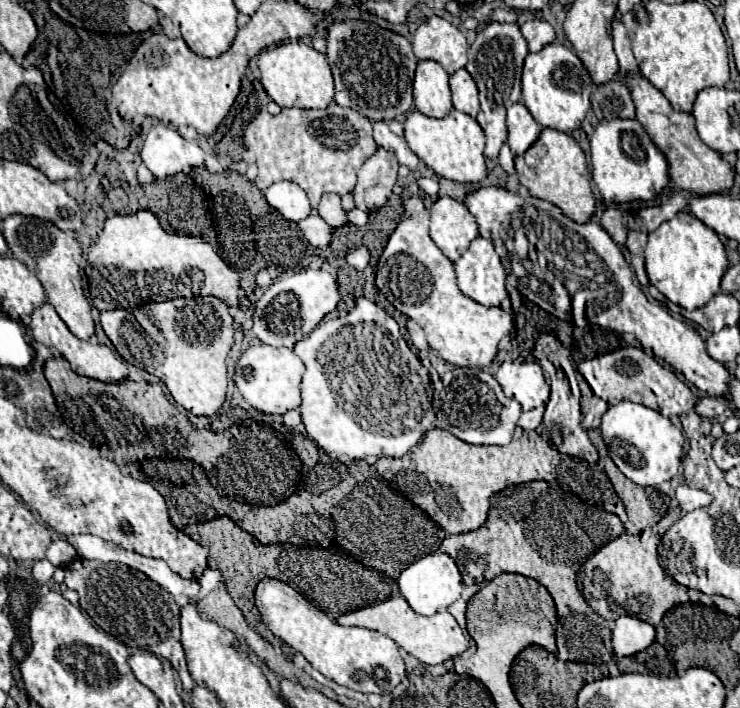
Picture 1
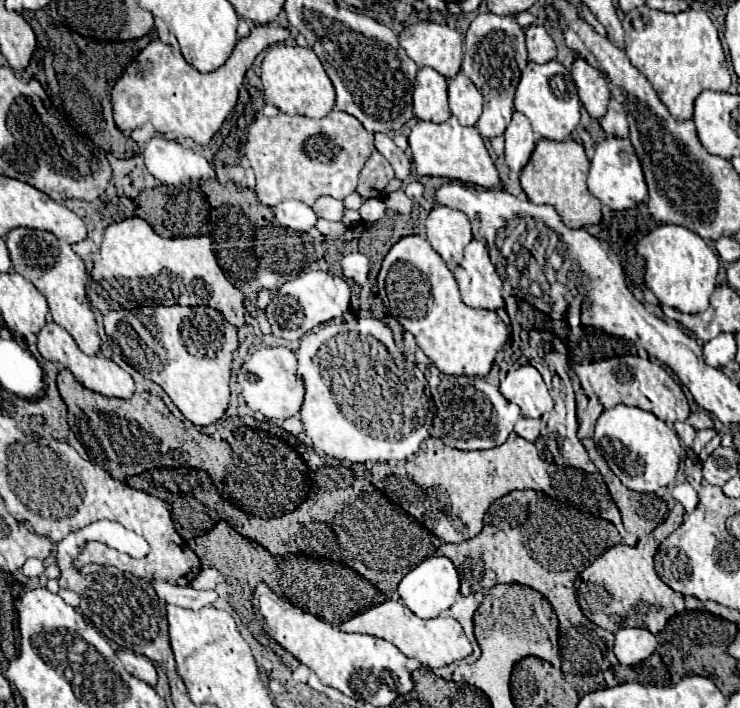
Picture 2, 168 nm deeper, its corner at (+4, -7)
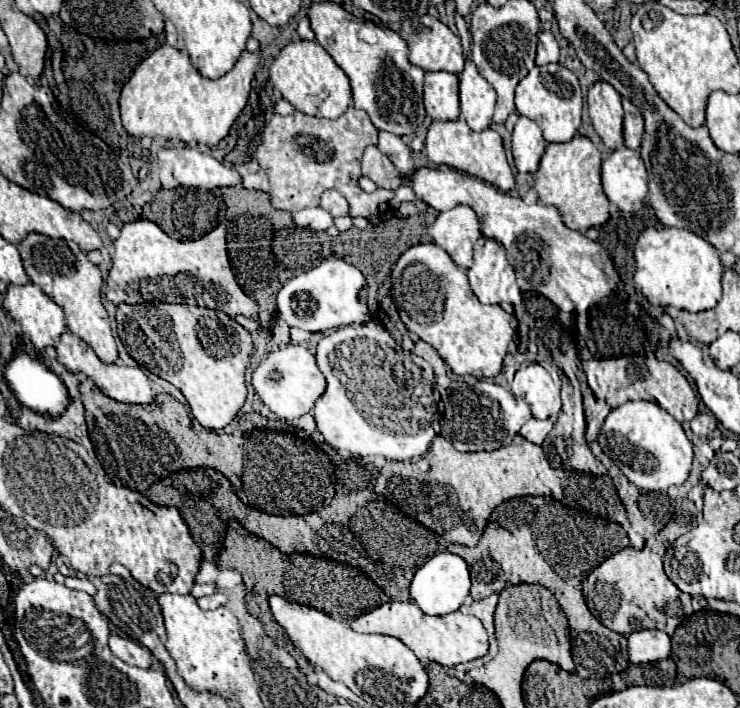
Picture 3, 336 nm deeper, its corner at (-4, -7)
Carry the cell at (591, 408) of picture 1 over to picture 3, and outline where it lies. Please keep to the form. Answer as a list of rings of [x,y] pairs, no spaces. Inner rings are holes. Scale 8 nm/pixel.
[[[582,383],[582,395],[584,395],[584,415],[586,415],[586,441],[597,441],[602,429],[602,423],[606,415],[614,408],[608,407],[608,403],[602,397],[594,395],[588,383]]]

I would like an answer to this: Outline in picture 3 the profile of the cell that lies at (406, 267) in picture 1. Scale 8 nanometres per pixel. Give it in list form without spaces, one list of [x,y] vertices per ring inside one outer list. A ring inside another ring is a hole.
[[[418,243],[400,255],[392,269],[392,297],[408,331],[430,343],[452,369],[452,373],[472,375],[476,379],[492,379],[500,373],[502,359],[514,338],[514,317],[508,315],[500,305],[482,305],[472,293],[466,273],[450,259],[450,255],[440,245]]]

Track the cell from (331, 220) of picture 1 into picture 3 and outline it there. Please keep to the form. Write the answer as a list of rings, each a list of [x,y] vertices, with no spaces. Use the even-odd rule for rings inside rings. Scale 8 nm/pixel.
[[[334,189],[326,191],[322,195],[322,201],[320,201],[320,207],[326,209],[332,217],[346,217],[350,213],[350,207],[348,207],[348,201]]]

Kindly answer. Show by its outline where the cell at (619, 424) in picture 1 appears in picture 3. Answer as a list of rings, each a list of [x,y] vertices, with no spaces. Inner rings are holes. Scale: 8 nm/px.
[[[628,401],[610,411],[602,425],[612,461],[624,471],[636,487],[644,491],[666,491],[672,485],[682,485],[692,467],[692,443],[684,435],[682,425],[668,415],[658,403]]]

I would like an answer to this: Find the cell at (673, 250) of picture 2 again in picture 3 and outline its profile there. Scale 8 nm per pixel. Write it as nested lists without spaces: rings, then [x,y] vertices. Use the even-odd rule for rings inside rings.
[[[646,229],[640,233],[634,249],[634,283],[652,305],[672,305],[686,311],[706,311],[716,307],[722,295],[722,261],[716,249],[688,229]]]

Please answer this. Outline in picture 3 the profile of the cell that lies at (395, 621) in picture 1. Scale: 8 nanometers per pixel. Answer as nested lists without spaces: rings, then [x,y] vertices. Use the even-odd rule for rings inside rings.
[[[386,601],[376,609],[356,617],[348,623],[358,633],[382,633],[400,639],[408,645],[418,659],[436,661],[444,667],[454,667],[458,663],[468,663],[472,659],[484,657],[488,653],[488,635],[482,623],[468,613],[454,611],[442,617],[430,617],[420,611],[416,603],[400,603],[400,601]]]

